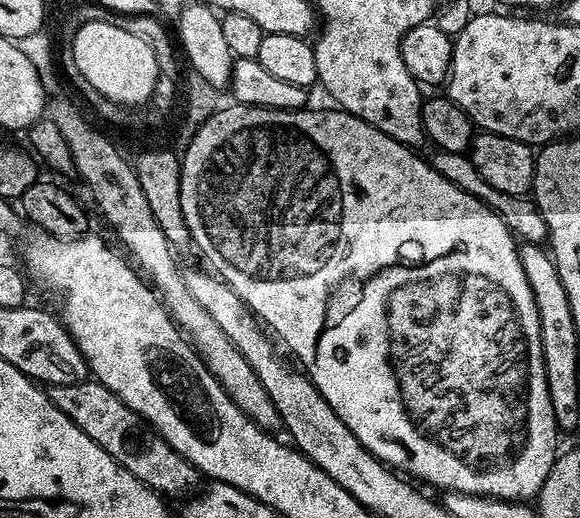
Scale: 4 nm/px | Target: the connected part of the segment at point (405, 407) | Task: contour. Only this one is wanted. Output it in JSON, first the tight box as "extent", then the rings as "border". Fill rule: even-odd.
{"extent":[179,104,550,502],"border":[[[231,104],[231,107],[220,108],[216,110],[215,115],[193,136],[193,140],[185,147],[181,154],[179,171],[181,172],[181,212],[187,225],[187,230],[191,233],[191,242],[193,246],[203,253],[203,258],[208,262],[206,265],[223,281],[241,296],[243,303],[250,308],[256,318],[262,320],[272,331],[279,333],[278,341],[288,346],[293,353],[299,357],[298,365],[302,367],[311,383],[325,396],[329,408],[345,420],[349,432],[361,440],[361,444],[373,455],[379,459],[385,466],[391,467],[396,472],[402,472],[412,479],[420,478],[423,482],[428,482],[431,486],[440,486],[440,491],[454,492],[457,494],[476,494],[482,498],[503,498],[507,502],[521,502],[531,500],[536,497],[537,491],[541,488],[543,477],[549,476],[550,464],[547,463],[547,405],[549,405],[549,396],[547,390],[539,390],[539,361],[543,359],[541,352],[541,324],[539,317],[535,314],[535,301],[533,292],[529,288],[529,282],[525,280],[525,270],[521,268],[519,259],[519,246],[517,239],[511,230],[481,200],[461,192],[449,180],[445,180],[437,171],[431,167],[430,161],[418,158],[414,149],[402,146],[397,140],[385,136],[377,128],[373,128],[368,122],[362,122],[360,118],[353,117],[338,108],[331,110],[311,110],[304,108],[301,110],[270,110],[260,106],[241,106]]]}

